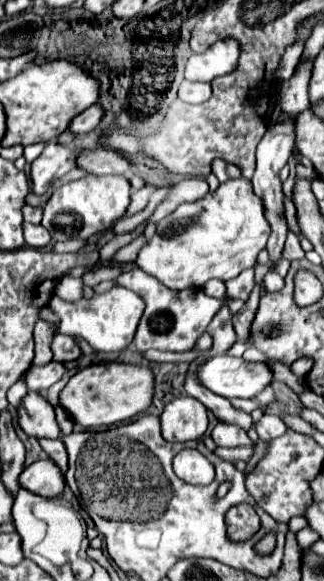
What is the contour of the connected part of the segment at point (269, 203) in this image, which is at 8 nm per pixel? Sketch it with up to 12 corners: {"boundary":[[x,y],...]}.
{"boundary":[[293,123],[269,125],[251,179],[271,225],[267,251],[279,259],[287,237],[279,171],[295,143]]}

